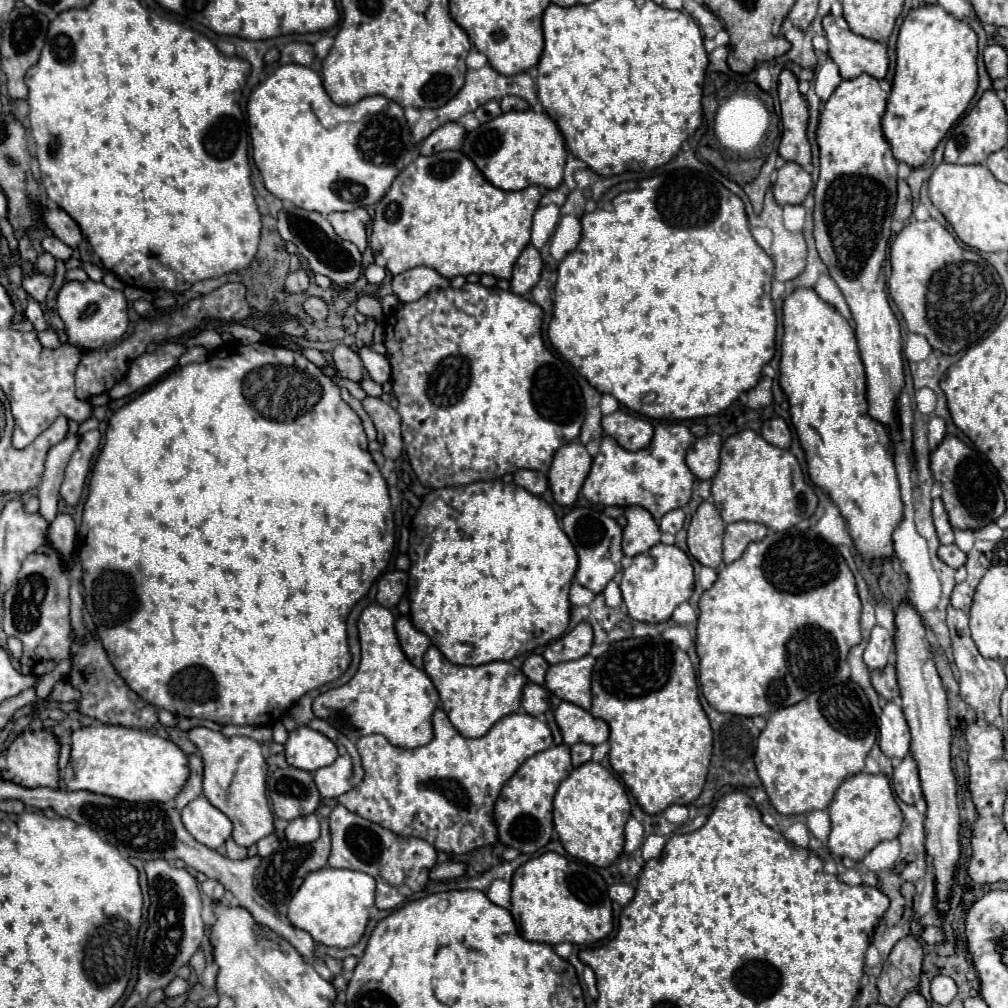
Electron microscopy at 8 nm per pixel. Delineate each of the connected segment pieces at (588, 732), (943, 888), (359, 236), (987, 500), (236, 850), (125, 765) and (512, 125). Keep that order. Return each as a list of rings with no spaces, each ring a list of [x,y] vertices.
[[[562,701],[554,711],[554,715],[566,745],[574,745],[574,743],[600,745],[608,741],[608,735],[610,735],[608,723],[602,719],[594,719],[590,711],[570,701]]]
[[[902,601],[896,607],[896,677],[900,685],[902,709],[910,727],[912,735],[912,757],[918,763],[920,781],[924,799],[928,803],[926,811],[926,853],[932,857],[932,873],[936,879],[936,895],[938,907],[942,911],[948,909],[948,895],[952,887],[952,875],[960,857],[960,815],[958,815],[958,801],[956,801],[956,779],[950,761],[950,741],[952,729],[948,723],[948,705],[946,705],[946,689],[934,665],[934,655],[930,643],[926,639],[926,629],[922,617],[910,607],[908,601]]]
[[[364,207],[346,211],[346,213],[330,213],[328,221],[342,239],[352,241],[360,251],[366,249],[366,245],[368,245],[366,225],[370,221],[370,215]]]
[[[946,435],[942,439],[942,443],[930,453],[930,469],[934,479],[942,485],[942,501],[954,529],[980,529],[986,521],[992,521],[1004,513],[1004,493],[1000,489],[994,465],[958,437]]]
[[[232,839],[226,841],[226,851],[228,851],[230,859],[246,859],[246,855],[248,855],[248,849],[236,845]]]
[[[120,725],[76,729],[72,733],[70,763],[64,769],[64,781],[70,791],[86,789],[124,801],[170,801],[182,791],[188,775],[188,757],[170,739]]]
[[[532,109],[508,111],[488,123],[482,123],[466,135],[462,153],[476,163],[492,185],[504,191],[520,191],[530,185],[556,189],[562,183],[568,155],[564,137],[554,119],[548,113],[536,113]]]

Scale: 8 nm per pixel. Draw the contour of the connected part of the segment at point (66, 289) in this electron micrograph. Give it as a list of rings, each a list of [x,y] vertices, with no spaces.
[[[66,281],[58,293],[58,315],[64,321],[68,345],[84,349],[98,349],[118,341],[128,329],[128,303],[120,289],[110,289],[104,283],[94,281]]]

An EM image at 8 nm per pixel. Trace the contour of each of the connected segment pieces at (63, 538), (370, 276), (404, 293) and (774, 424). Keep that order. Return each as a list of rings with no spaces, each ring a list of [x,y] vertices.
[[[60,513],[52,523],[50,523],[50,531],[48,531],[50,543],[54,545],[54,549],[60,553],[62,559],[68,559],[74,551],[74,541],[76,541],[76,525],[74,519],[66,513]]]
[[[370,265],[370,267],[364,271],[364,275],[366,275],[366,279],[368,279],[370,283],[382,283],[384,277],[386,277],[386,269],[384,269],[384,267],[378,267],[378,265]]]
[[[414,267],[392,279],[392,289],[402,303],[418,301],[432,287],[446,289],[446,287],[450,287],[450,281],[430,267]]]
[[[774,417],[774,419],[770,419],[770,421],[766,421],[766,423],[762,425],[762,437],[764,437],[768,443],[780,447],[780,449],[788,449],[790,443],[792,443],[790,427],[788,427],[786,421],[780,419],[780,417]]]

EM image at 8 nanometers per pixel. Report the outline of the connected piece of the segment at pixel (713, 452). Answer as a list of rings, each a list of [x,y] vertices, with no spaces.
[[[714,433],[714,435],[700,437],[692,445],[692,449],[688,449],[686,463],[698,479],[704,481],[704,479],[712,479],[716,475],[720,447],[722,447],[722,439],[720,439],[720,435]]]

